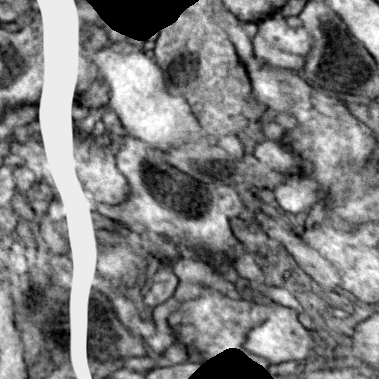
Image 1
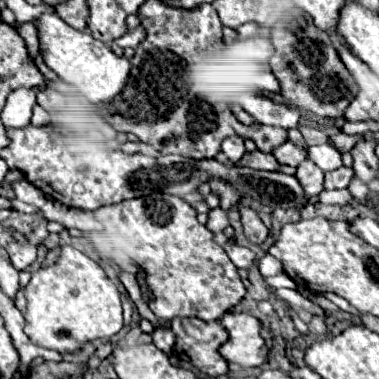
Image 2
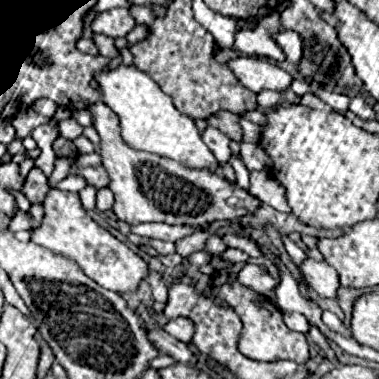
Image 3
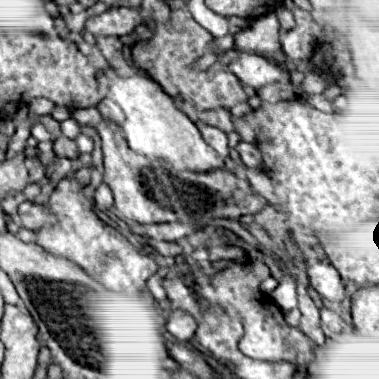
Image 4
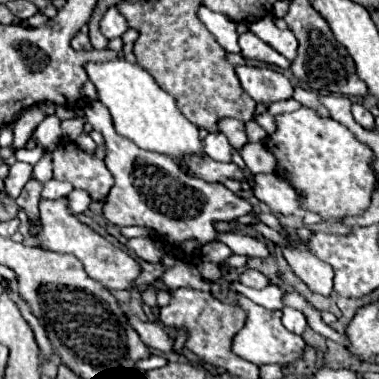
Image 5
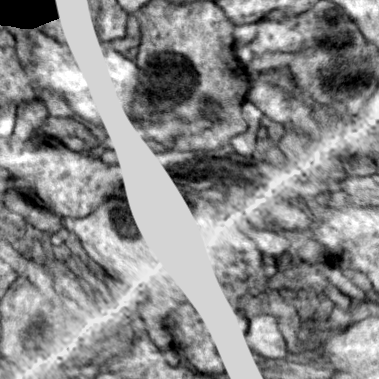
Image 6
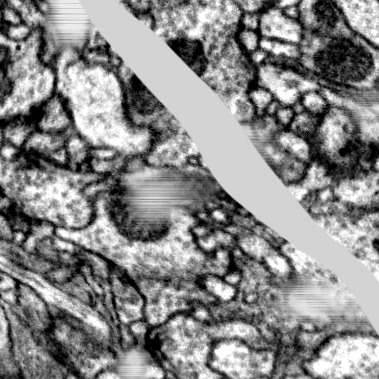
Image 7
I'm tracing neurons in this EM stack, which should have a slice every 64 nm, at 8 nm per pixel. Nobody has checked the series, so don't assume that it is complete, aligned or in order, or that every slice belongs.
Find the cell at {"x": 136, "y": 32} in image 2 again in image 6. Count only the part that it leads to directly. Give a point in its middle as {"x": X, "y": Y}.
{"x": 126, "y": 44}

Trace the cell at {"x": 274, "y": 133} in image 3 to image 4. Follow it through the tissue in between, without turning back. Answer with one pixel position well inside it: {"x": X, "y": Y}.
{"x": 333, "y": 176}

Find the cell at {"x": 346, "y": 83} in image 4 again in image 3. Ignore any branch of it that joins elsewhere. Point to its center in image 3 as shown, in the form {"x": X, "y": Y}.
{"x": 358, "y": 106}

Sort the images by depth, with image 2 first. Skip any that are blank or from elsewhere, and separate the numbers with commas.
2, 6, 7, 1, 5, 3, 4

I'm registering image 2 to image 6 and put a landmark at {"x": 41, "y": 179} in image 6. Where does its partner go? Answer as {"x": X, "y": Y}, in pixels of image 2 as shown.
{"x": 55, "y": 171}

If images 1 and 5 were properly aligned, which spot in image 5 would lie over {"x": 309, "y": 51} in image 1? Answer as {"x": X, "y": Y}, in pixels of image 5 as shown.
{"x": 293, "y": 54}

